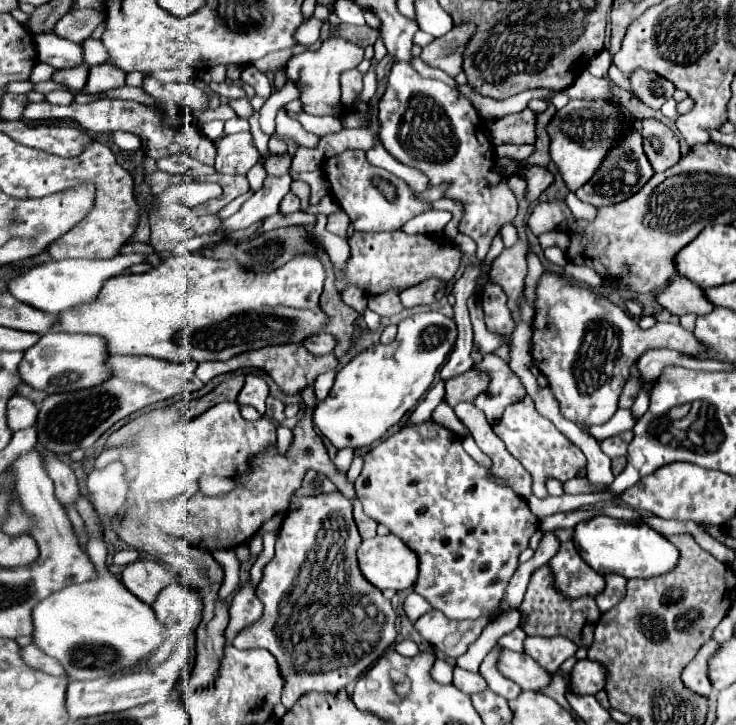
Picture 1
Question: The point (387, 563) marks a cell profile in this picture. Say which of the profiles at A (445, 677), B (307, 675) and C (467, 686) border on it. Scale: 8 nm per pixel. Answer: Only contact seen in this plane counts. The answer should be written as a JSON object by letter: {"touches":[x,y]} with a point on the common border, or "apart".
{"A":"apart","B":{"touches":[361,571]},"C":"apart"}

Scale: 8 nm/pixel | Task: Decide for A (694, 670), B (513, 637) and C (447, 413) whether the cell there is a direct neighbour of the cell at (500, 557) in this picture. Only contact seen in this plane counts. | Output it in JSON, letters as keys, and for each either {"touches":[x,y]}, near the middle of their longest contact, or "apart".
{"A":"apart","B":"apart","C":{"touches":[446,427]}}

